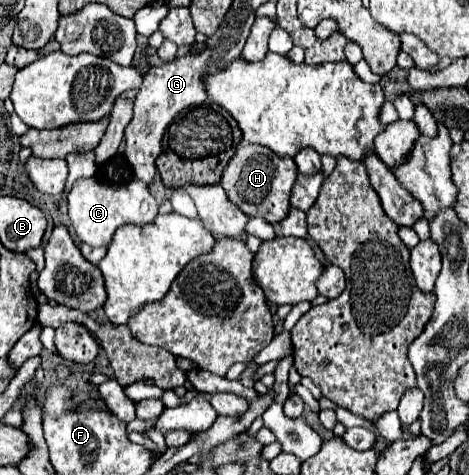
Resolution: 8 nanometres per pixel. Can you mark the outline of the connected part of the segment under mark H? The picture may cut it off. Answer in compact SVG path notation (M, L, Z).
M243 145L235 151L229 165L223 171L221 187L227 197L249 217L263 217L269 223L279 223L289 211L291 187L297 179L297 165L291 157L273 155L267 147L261 145Z

